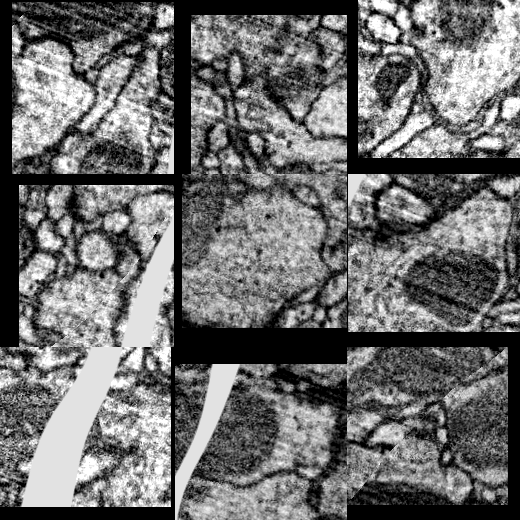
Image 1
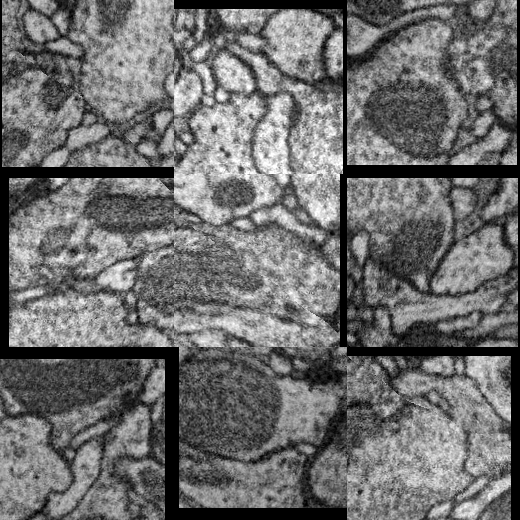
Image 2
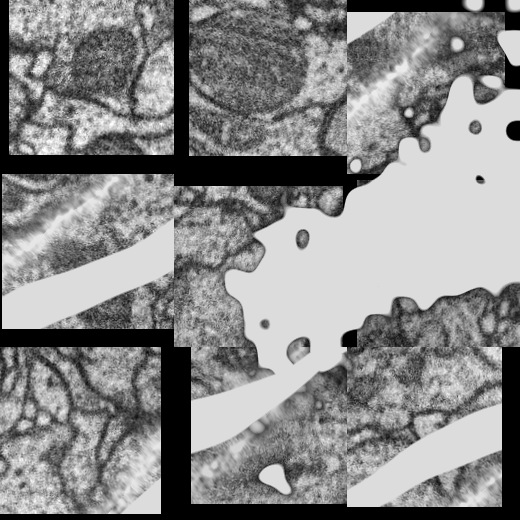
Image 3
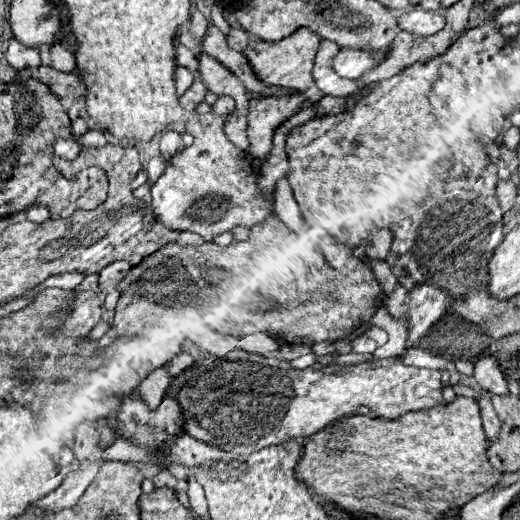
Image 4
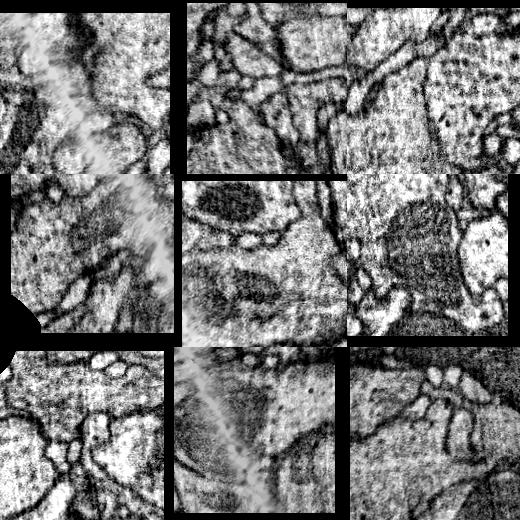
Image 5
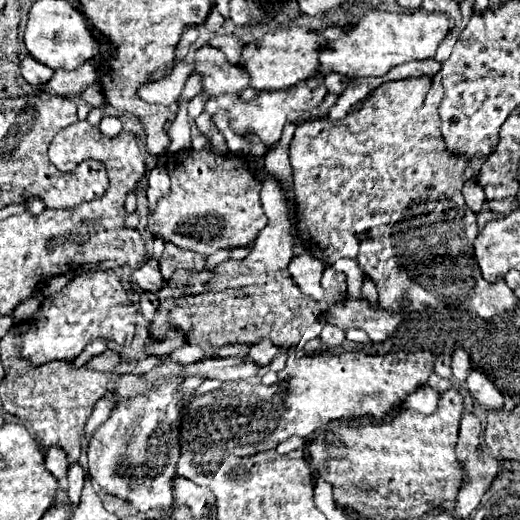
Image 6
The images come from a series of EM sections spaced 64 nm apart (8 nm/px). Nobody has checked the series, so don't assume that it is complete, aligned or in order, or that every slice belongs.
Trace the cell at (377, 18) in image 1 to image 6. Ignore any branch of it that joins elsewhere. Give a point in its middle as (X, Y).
(36, 73)

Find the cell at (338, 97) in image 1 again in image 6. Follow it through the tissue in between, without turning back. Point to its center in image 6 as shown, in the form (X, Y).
(514, 243)

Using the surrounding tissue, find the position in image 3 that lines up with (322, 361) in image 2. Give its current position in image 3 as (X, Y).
(338, 15)

